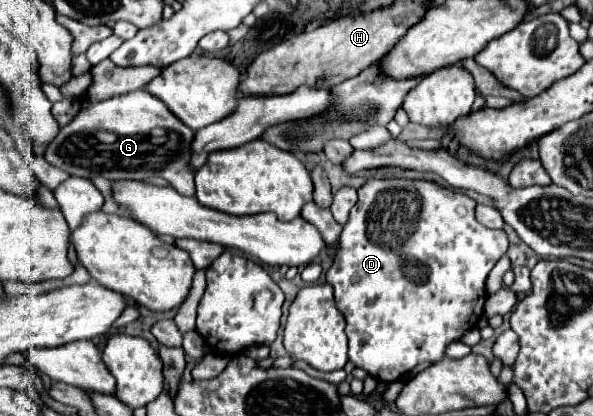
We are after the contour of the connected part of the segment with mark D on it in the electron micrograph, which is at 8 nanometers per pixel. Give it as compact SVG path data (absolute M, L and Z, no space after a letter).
M368 179L364 187L358 189L358 203L350 211L350 221L344 225L344 231L338 239L338 253L334 257L332 267L326 271L326 283L334 287L336 307L346 319L346 335L348 335L348 359L356 365L366 369L374 379L390 383L406 375L418 363L438 363L444 359L444 351L452 341L458 341L468 329L476 327L478 319L484 315L484 301L486 301L486 277L496 265L496 261L508 249L508 237L502 229L488 229L474 217L476 201L444 189L432 181L408 181L408 179Z

